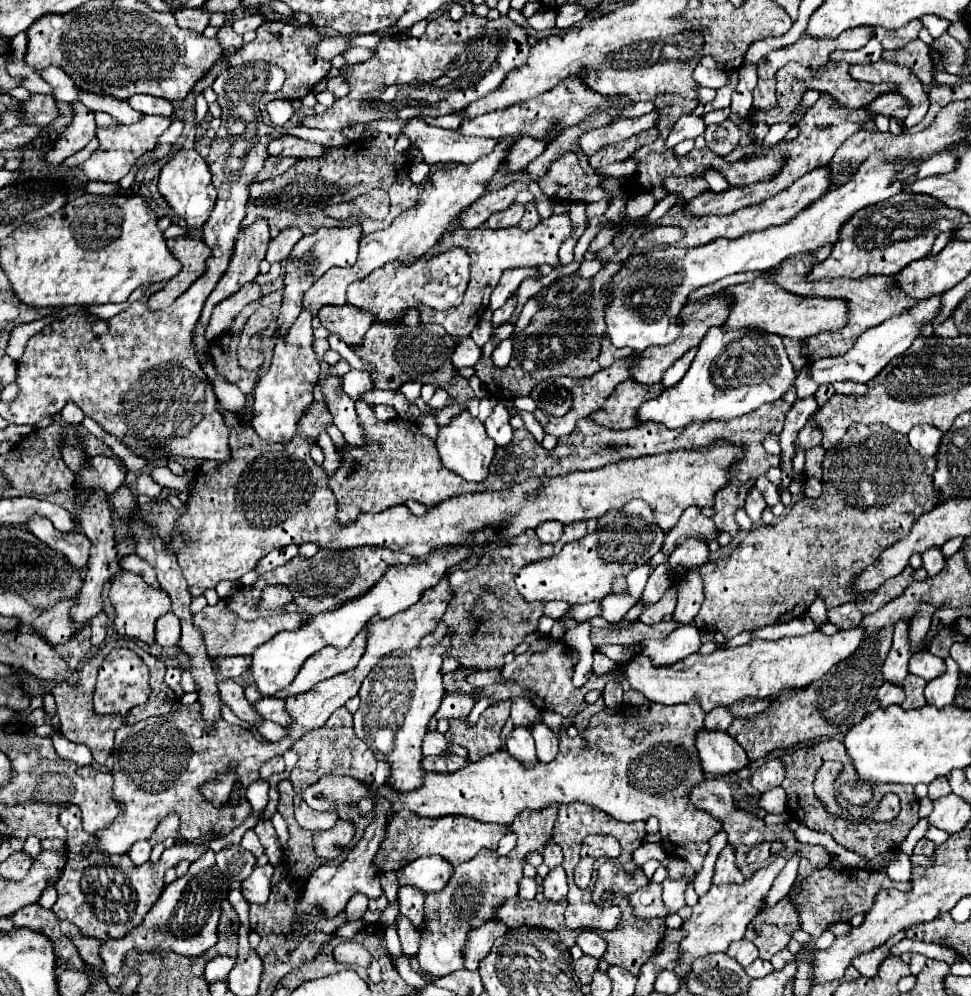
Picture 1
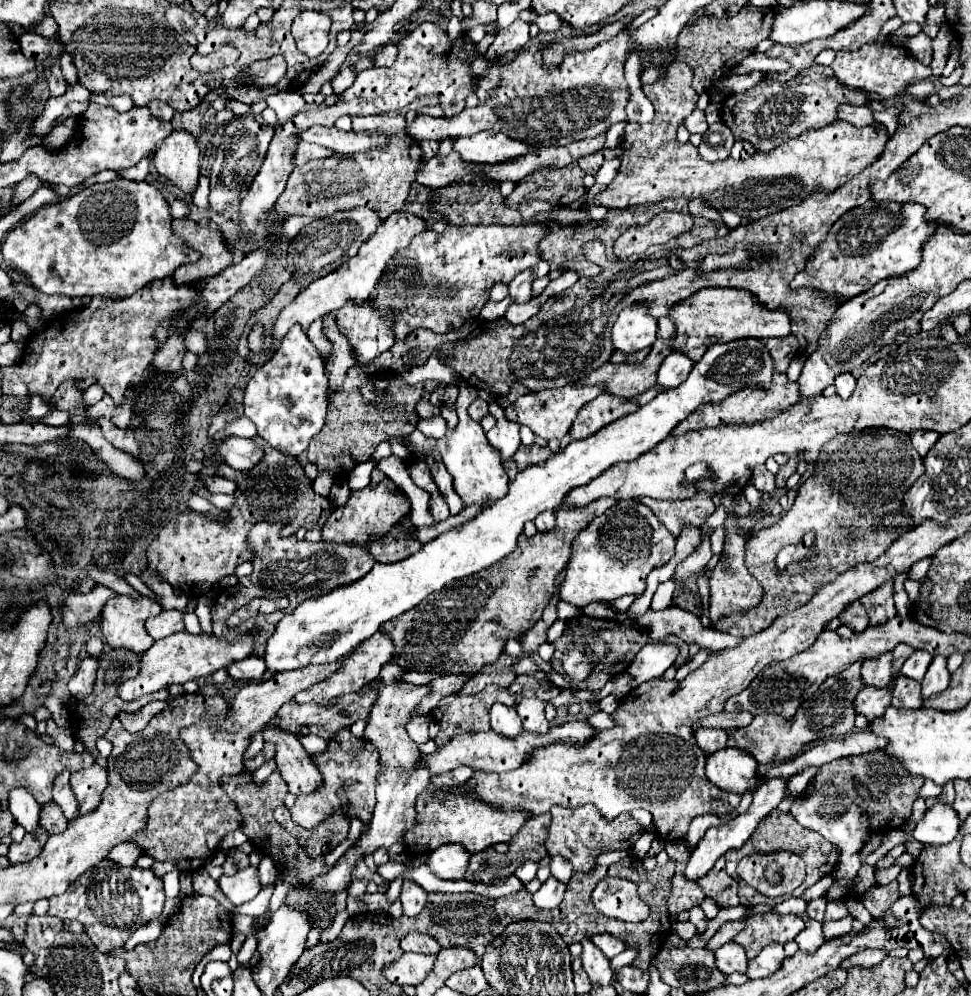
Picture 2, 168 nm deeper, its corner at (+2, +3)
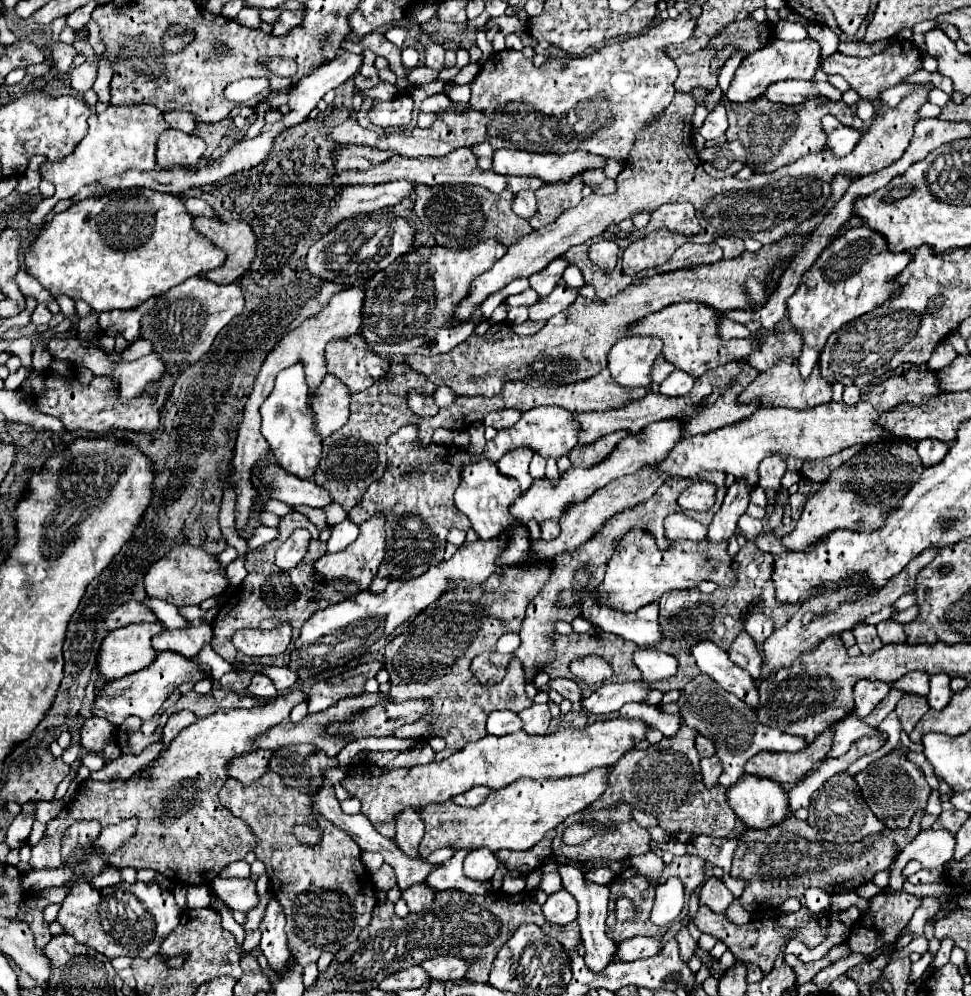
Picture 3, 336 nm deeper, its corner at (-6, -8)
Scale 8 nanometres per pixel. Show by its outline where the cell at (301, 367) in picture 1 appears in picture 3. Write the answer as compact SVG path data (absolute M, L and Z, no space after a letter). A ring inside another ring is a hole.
M302 364L286 368L278 374L272 394L264 400L262 408L262 436L272 448L276 462L290 474L310 480L322 454L320 436L314 430L314 414L308 406L308 384Z

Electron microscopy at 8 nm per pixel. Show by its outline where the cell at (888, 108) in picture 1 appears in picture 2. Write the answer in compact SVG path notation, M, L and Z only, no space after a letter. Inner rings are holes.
M848 103L840 105L838 107L838 119L844 119L844 121L848 121L852 125L858 125L858 127L866 127L866 125L870 125L870 127L884 127L882 123L878 123L874 119L872 109L866 107L866 105L862 105L862 107L848 105Z

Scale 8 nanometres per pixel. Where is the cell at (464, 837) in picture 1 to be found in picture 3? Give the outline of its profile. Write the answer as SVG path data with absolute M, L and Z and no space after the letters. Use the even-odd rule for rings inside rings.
M610 766L594 768L582 776L558 778L558 780L516 780L514 784L494 790L482 806L464 808L454 802L432 804L426 806L420 814L424 820L424 838L420 842L418 854L426 858L438 848L488 848L492 852L498 850L530 850L538 844L544 834L556 828L566 816L574 812L582 812L594 800L598 800L608 788Z

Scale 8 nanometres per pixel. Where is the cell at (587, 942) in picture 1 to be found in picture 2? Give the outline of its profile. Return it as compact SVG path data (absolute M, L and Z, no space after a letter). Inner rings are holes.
M596 933L596 935L590 937L590 941L592 941L608 959L612 959L614 955L618 955L620 951L626 949L626 945L624 945L618 937L614 937L614 935L610 935L610 933Z

